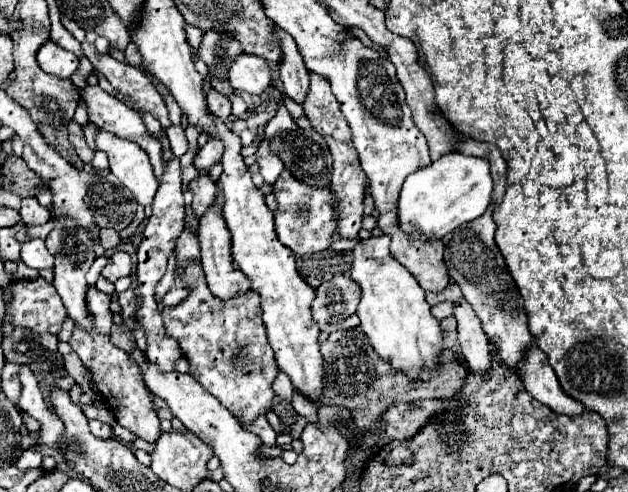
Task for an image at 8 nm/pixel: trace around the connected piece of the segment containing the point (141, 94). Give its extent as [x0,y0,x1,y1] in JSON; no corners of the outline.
[81,41,171,123]

